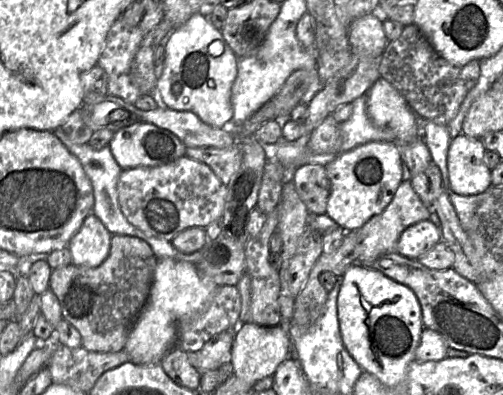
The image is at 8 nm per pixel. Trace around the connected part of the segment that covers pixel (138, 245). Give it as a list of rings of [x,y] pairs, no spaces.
[[[115,234],[112,236],[110,252],[100,265],[88,267],[71,263],[52,270],[49,288],[60,303],[63,318],[79,331],[83,348],[101,353],[124,349],[130,330],[148,300],[157,262],[158,257],[144,240]]]

